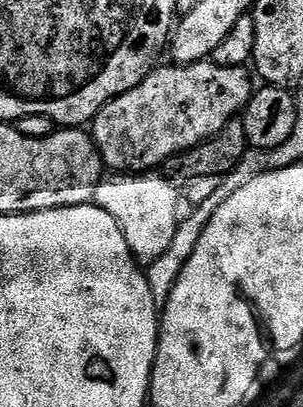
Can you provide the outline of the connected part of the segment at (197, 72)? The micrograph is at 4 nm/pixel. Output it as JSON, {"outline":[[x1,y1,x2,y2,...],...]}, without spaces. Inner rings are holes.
{"outline":[[212,61,168,66,169,67,158,66,156,69,150,71,149,76,139,85,135,85,127,93,116,95,93,119,91,124,93,143,97,147,98,153,101,154,102,164,104,164,108,170,110,167,113,173,146,173,145,171,151,170,152,167,160,168,172,155,190,151,195,145,199,145,203,141,215,137,215,133,219,133,223,129,223,125,227,125,227,121,238,118,238,116,244,112,245,106,249,103,249,99,252,97,255,90,255,83,249,80,248,70,246,70,245,67,221,67,218,63]]}

